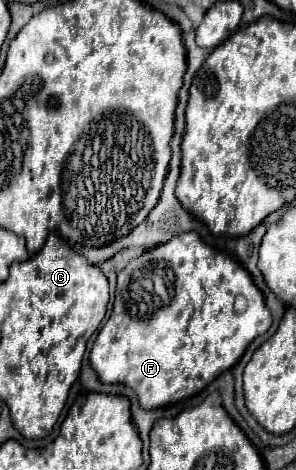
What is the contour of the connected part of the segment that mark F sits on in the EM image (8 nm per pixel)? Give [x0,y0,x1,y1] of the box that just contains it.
[90,231,272,409]

